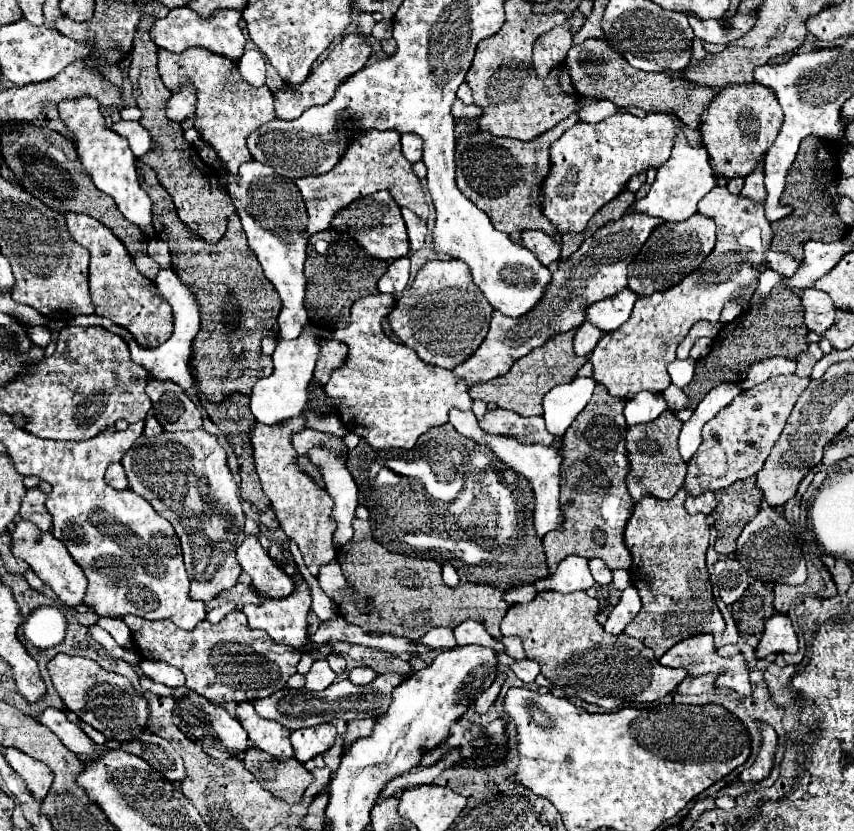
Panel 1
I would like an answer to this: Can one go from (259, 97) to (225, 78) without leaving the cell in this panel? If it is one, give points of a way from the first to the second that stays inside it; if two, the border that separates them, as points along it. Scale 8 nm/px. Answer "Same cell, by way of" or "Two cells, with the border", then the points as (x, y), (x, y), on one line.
Same cell, by way of (240, 85)

